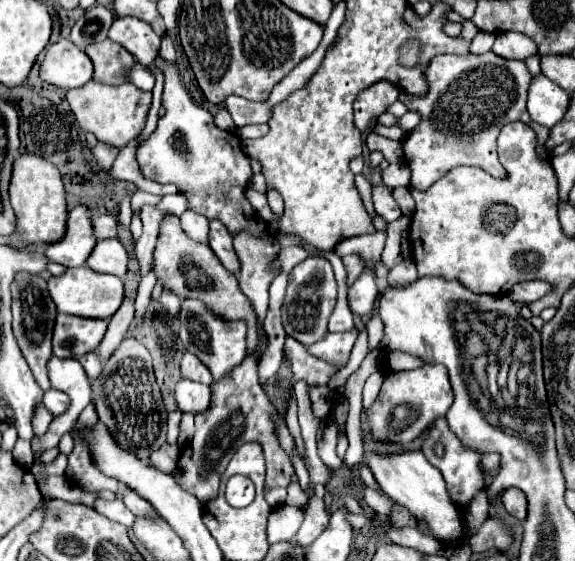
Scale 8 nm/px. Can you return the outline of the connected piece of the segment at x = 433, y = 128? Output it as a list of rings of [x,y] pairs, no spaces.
[[[486,52],[480,56],[474,54],[466,54],[466,56],[434,56],[426,70],[424,70],[426,82],[428,82],[428,92],[422,96],[414,96],[408,94],[404,90],[400,90],[398,100],[412,112],[418,112],[422,116],[420,124],[404,138],[402,142],[402,150],[404,150],[404,162],[408,164],[412,176],[410,176],[410,186],[416,190],[428,190],[436,180],[440,180],[448,170],[456,168],[456,166],[480,166],[482,170],[486,170],[488,174],[500,178],[504,176],[504,168],[498,162],[498,154],[496,154],[496,140],[498,134],[502,130],[504,124],[508,122],[524,122],[528,124],[536,136],[538,136],[538,144],[542,146],[548,138],[548,128],[536,124],[528,110],[526,110],[526,90],[528,90],[528,82],[532,80],[532,74],[528,72],[526,64],[522,60],[506,60],[496,56],[494,52]]]

